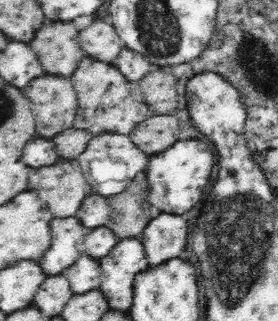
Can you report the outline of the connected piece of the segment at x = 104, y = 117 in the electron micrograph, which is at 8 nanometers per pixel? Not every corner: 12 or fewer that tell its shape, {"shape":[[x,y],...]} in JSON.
{"shape":[[85,57],[77,129],[129,135],[155,115],[138,82]]}

